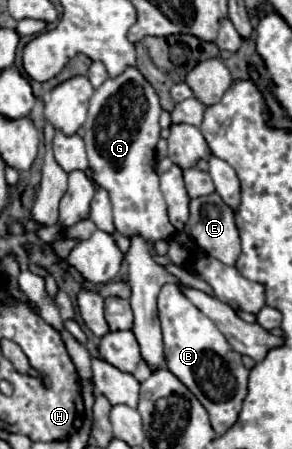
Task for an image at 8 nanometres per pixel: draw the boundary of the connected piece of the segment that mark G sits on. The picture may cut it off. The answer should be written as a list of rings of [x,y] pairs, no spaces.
[[[129,67],[115,79],[107,79],[89,101],[83,141],[91,177],[109,193],[115,229],[125,237],[137,233],[153,241],[171,241],[175,235],[175,227],[171,227],[167,219],[167,205],[155,173],[155,145],[161,131],[159,115],[159,97],[135,67]]]

